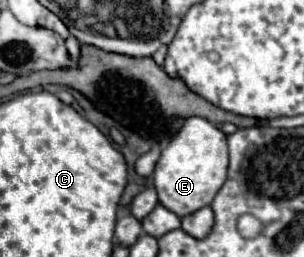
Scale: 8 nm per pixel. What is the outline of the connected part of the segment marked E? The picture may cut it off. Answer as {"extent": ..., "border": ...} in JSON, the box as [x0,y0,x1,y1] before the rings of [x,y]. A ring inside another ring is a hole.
{"extent":[153,118,227,218],"border":[[[189,118],[155,164],[153,186],[159,202],[179,218],[201,210],[201,206],[209,206],[227,178],[227,160],[227,136],[205,118]]]}

